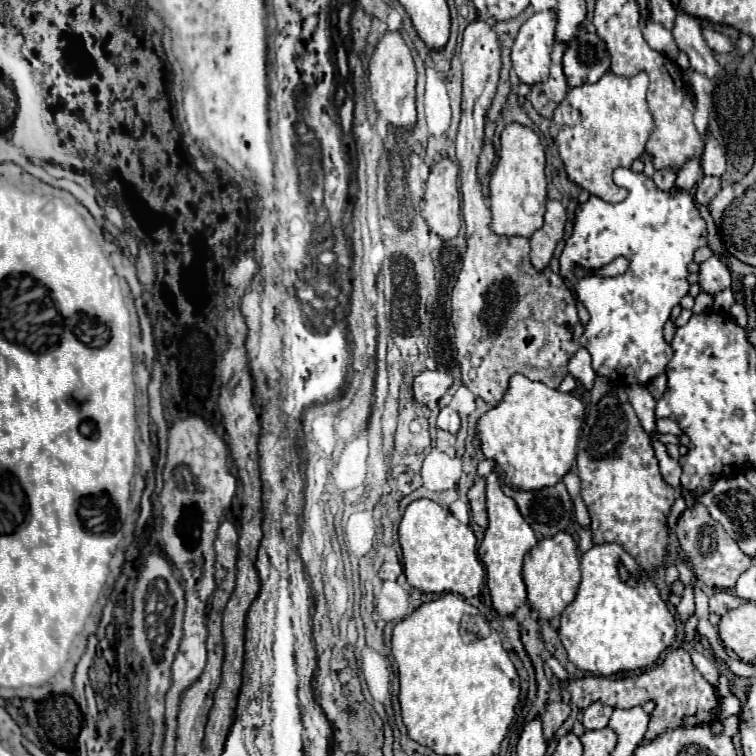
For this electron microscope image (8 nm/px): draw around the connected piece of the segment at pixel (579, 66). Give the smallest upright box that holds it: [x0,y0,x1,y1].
[562,28,610,88]

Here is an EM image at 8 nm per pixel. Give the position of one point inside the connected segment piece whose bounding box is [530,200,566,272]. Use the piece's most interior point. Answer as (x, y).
(544, 241)

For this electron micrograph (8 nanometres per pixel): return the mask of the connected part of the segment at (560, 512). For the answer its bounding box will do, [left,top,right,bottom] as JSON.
[502,482,572,536]

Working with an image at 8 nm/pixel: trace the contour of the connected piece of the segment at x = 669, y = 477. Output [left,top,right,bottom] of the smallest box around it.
[652,436,682,488]

